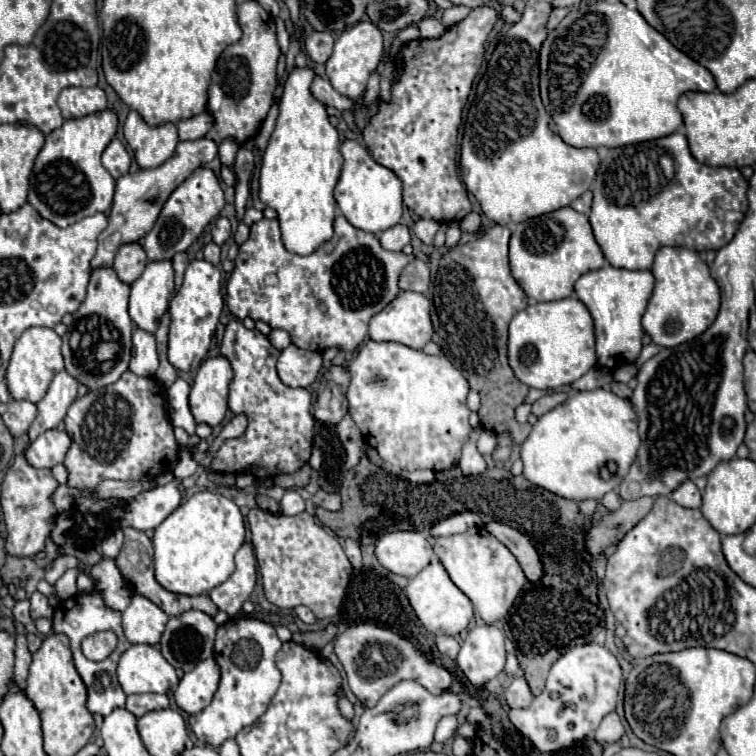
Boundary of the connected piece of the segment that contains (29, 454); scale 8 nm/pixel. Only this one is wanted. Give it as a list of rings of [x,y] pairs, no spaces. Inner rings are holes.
[[[51,429],[51,431],[45,431],[43,435],[39,435],[33,443],[29,443],[29,447],[25,449],[25,459],[33,467],[51,469],[51,467],[63,463],[69,447],[71,447],[71,439],[67,437],[67,433]]]

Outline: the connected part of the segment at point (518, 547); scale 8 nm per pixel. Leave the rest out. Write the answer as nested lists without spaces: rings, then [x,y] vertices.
[[[489,523],[485,527],[517,557],[525,577],[531,583],[537,583],[537,579],[541,579],[541,575],[545,575],[545,565],[541,563],[539,551],[525,533],[509,527],[509,525],[503,525],[503,523]]]

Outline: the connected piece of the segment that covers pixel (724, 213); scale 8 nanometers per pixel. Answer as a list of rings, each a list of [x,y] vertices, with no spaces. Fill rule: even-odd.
[[[675,131],[655,141],[609,149],[593,181],[593,205],[589,221],[605,259],[613,267],[649,269],[655,253],[663,245],[687,247],[701,253],[709,249],[721,249],[725,243],[729,243],[747,211],[745,193],[747,181],[743,179],[739,169],[707,167],[699,163],[697,171],[697,161],[687,147],[687,137]],[[661,155],[671,159],[673,169],[665,169],[665,165],[661,163]]]

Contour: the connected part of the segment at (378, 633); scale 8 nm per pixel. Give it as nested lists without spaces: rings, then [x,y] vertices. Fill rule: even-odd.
[[[363,621],[363,623],[347,627],[343,633],[335,637],[335,653],[347,673],[349,689],[365,707],[377,705],[381,695],[385,695],[393,685],[405,679],[413,679],[421,683],[433,695],[441,695],[451,685],[451,673],[445,667],[431,661],[429,655],[421,651],[417,643],[377,623]]]

